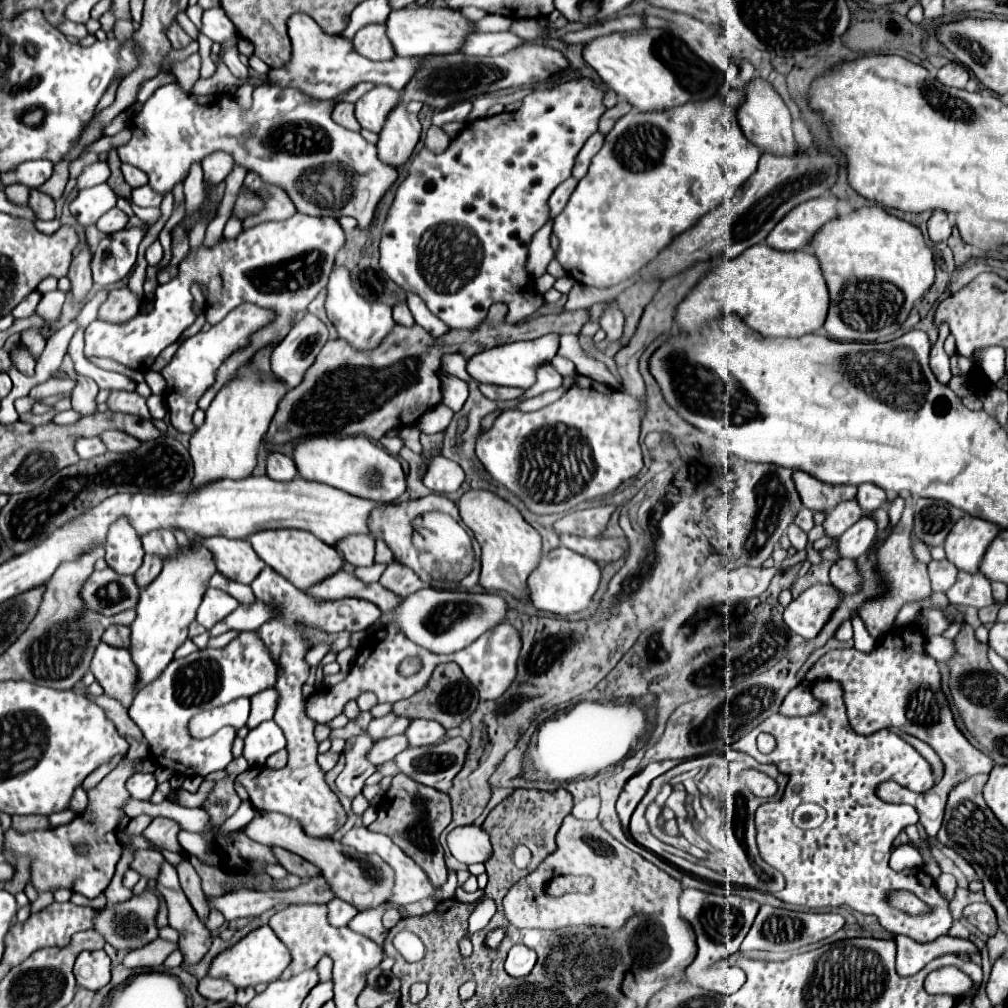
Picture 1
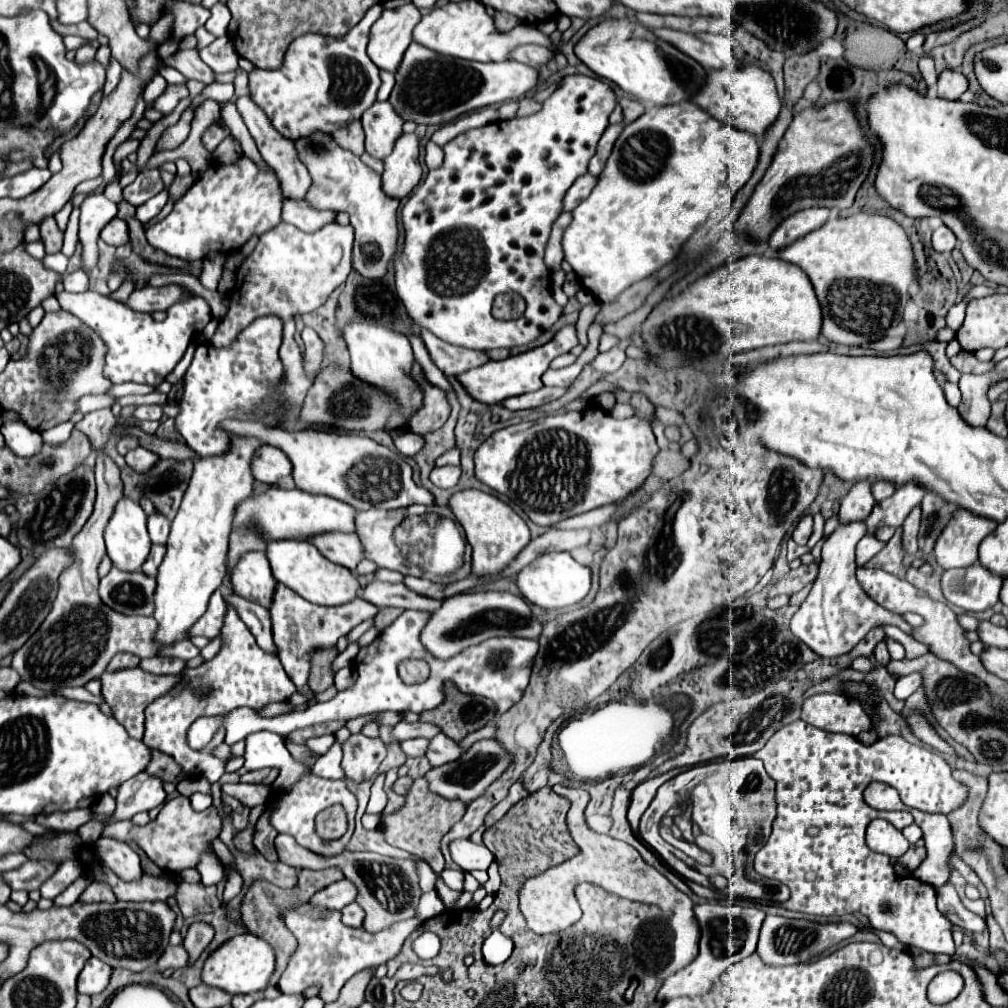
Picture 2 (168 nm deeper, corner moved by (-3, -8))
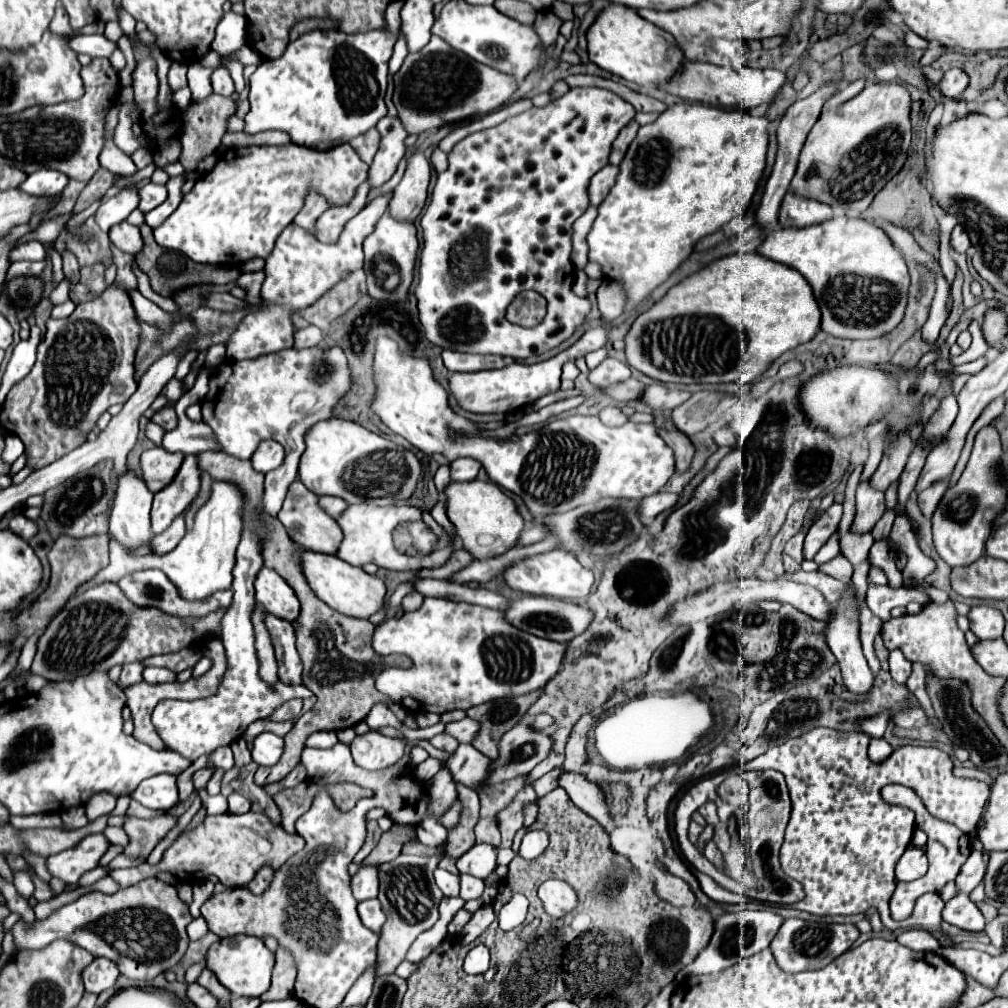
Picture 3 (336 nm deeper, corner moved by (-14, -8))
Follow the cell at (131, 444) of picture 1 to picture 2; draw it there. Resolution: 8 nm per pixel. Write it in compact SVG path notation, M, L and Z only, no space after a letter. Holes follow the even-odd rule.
M138 447L126 453L126 463L136 469L136 473L146 473L148 469L152 469L152 465L156 465L156 461L160 461L160 457L156 457L156 453Z

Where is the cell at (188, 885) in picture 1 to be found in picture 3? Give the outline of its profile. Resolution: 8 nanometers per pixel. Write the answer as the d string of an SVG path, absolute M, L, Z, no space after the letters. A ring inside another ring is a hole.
M203 969L201 971L201 975L199 975L199 979L197 979L197 983L199 985L203 985L205 989L209 989L215 997L219 997L221 999L221 1007L225 1007L227 1003L229 1003L229 997L231 997L231 993L217 981L217 977L209 971L209 969Z

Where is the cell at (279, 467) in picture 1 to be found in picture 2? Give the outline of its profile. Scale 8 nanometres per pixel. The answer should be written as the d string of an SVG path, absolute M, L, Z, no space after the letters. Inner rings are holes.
M264 443L260 445L260 449L256 449L252 457L252 475L256 481L276 485L280 477L290 473L292 473L290 459L278 447Z

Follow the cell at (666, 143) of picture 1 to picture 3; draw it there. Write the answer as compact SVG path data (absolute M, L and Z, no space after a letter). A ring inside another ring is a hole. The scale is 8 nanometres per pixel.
M677 103L673 107L667 107L653 123L643 125L635 137L635 141L629 145L629 151L625 155L625 159L619 165L619 177L615 187L609 191L609 195L603 199L603 203L599 205L599 213L593 221L591 231L587 233L587 243L589 243L589 261L599 263L603 269L603 277L611 279L611 281L623 281L623 291L627 295L627 305L625 305L625 313L633 311L655 287L659 287L693 251L693 245L705 237L715 233L717 229L721 229L725 223L729 223L733 217L743 215L753 193L757 187L757 181L763 175L765 169L765 161L767 161L767 145L769 145L769 121L763 115L751 115L751 113L743 113L737 109L719 109L719 107L709 107L703 103Z

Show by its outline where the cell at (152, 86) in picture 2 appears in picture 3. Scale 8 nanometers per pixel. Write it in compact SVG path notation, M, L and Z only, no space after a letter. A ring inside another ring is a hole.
M173 63L169 69L169 85L171 89L181 89L187 85L187 65L183 63Z

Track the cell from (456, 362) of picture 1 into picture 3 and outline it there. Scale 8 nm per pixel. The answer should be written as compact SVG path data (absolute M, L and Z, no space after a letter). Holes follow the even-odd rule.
M443 349L443 363L451 373L457 371L483 371L483 369L499 369L513 363L513 357L501 355L477 355L477 353L459 353L451 349Z

